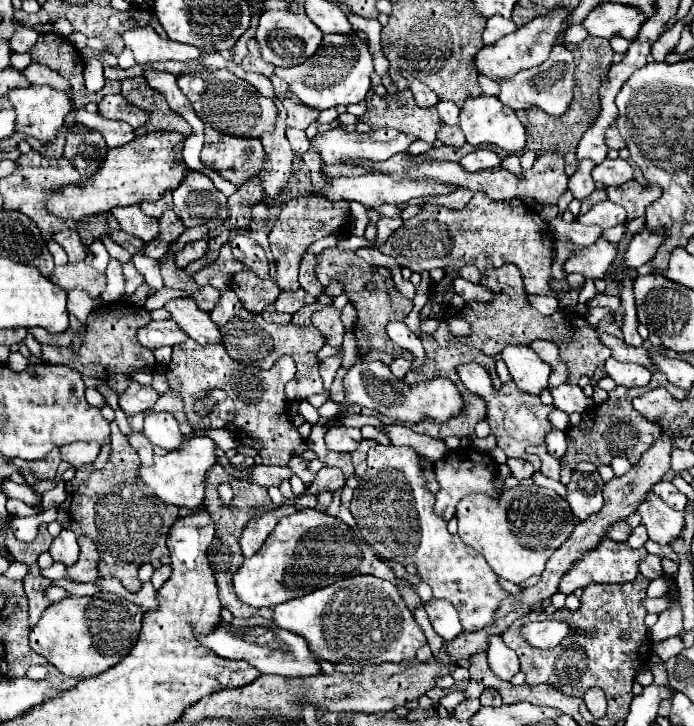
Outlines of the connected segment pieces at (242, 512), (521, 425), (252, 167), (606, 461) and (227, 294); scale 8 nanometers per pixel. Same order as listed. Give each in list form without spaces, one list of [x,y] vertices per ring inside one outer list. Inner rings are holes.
[[[216,463],[208,477],[206,477],[206,499],[204,503],[208,505],[208,511],[216,523],[216,537],[208,549],[208,557],[210,557],[210,565],[212,565],[212,571],[216,575],[216,583],[218,583],[218,593],[220,593],[220,601],[222,605],[232,613],[232,615],[242,615],[242,617],[252,617],[252,615],[260,615],[260,617],[266,617],[266,619],[272,619],[272,609],[252,609],[250,605],[244,605],[242,601],[238,601],[234,589],[232,589],[232,575],[234,571],[242,565],[244,557],[242,557],[242,551],[240,551],[240,545],[238,545],[238,539],[240,539],[240,533],[242,529],[246,527],[246,523],[252,519],[252,507],[254,505],[264,505],[264,501],[268,501],[268,491],[266,487],[260,487],[256,483],[246,483],[246,481],[238,481],[234,477],[230,477],[220,463]],[[222,483],[230,483],[232,485],[232,491],[234,491],[234,497],[228,505],[224,505],[222,497],[218,495],[218,487]]]
[[[476,362],[459,365],[457,373],[460,381],[469,391],[480,395],[486,401],[486,405],[488,405],[486,419],[490,423],[492,435],[498,441],[498,447],[502,447],[508,457],[520,457],[520,459],[530,461],[534,465],[534,469],[538,471],[540,469],[540,457],[526,453],[526,449],[532,445],[542,445],[546,435],[552,431],[552,423],[550,423],[548,415],[554,411],[554,407],[544,405],[538,395],[530,395],[530,393],[520,391],[514,381],[508,381],[506,385],[500,387],[500,391],[496,391],[487,371]],[[470,379],[476,379],[476,381],[470,381]]]
[[[206,127],[206,141],[200,159],[204,165],[216,169],[220,177],[240,187],[250,177],[260,173],[264,159],[268,159],[268,153],[264,151],[262,141],[258,137],[234,137]],[[244,149],[252,149],[254,157],[246,159],[242,155]]]
[[[616,387],[608,393],[608,401],[602,405],[594,405],[582,415],[582,423],[576,427],[570,427],[566,431],[568,439],[568,451],[562,457],[562,463],[570,465],[574,469],[580,461],[590,461],[594,465],[610,465],[610,459],[614,455],[626,457],[632,465],[640,461],[642,453],[648,451],[660,437],[662,431],[656,423],[650,423],[646,417],[642,417],[634,407],[632,399],[646,393],[646,389],[628,389],[628,387]]]
[[[232,289],[222,291],[220,301],[210,311],[210,319],[218,325],[218,329],[222,333],[224,349],[238,363],[256,365],[260,369],[270,369],[280,355],[290,355],[296,361],[296,367],[298,367],[296,379],[294,379],[294,401],[302,401],[310,393],[324,393],[322,377],[318,373],[316,353],[324,345],[326,337],[314,325],[298,327],[294,323],[282,323],[282,325],[268,323],[268,321],[262,319],[262,315],[252,315],[246,309],[242,309],[240,299],[236,297],[236,293]]]

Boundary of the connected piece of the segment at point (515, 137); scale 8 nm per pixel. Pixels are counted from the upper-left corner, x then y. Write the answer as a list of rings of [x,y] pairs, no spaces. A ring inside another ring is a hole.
[[[483,94],[480,97],[470,97],[460,111],[458,127],[464,131],[466,143],[470,143],[470,145],[494,143],[494,145],[506,149],[508,153],[516,153],[516,151],[524,149],[524,145],[526,145],[524,125],[518,121],[516,113],[503,105],[497,96]],[[468,109],[470,109],[470,113],[468,113]]]

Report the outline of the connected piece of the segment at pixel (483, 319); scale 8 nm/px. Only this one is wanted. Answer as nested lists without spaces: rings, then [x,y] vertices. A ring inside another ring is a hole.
[[[504,263],[498,269],[492,267],[482,275],[480,283],[494,293],[494,299],[490,303],[468,301],[464,305],[464,309],[458,313],[464,321],[470,323],[470,329],[472,329],[472,333],[468,337],[460,337],[464,343],[494,357],[504,343],[526,343],[528,345],[536,339],[552,341],[560,349],[560,359],[568,367],[568,383],[578,383],[578,379],[582,375],[594,377],[596,367],[610,357],[610,349],[600,343],[600,339],[596,337],[596,329],[588,327],[586,319],[582,315],[558,311],[558,313],[546,317],[546,315],[540,315],[536,309],[532,309],[532,305],[528,301],[528,293],[522,283],[522,273],[516,265]]]

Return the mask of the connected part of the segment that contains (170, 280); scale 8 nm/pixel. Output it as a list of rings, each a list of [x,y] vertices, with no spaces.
[[[164,255],[160,261],[160,271],[162,271],[162,279],[166,287],[176,287],[176,289],[184,289],[186,295],[192,295],[198,291],[198,285],[192,277],[188,277],[184,273],[184,269],[178,269],[174,263],[174,255]]]

